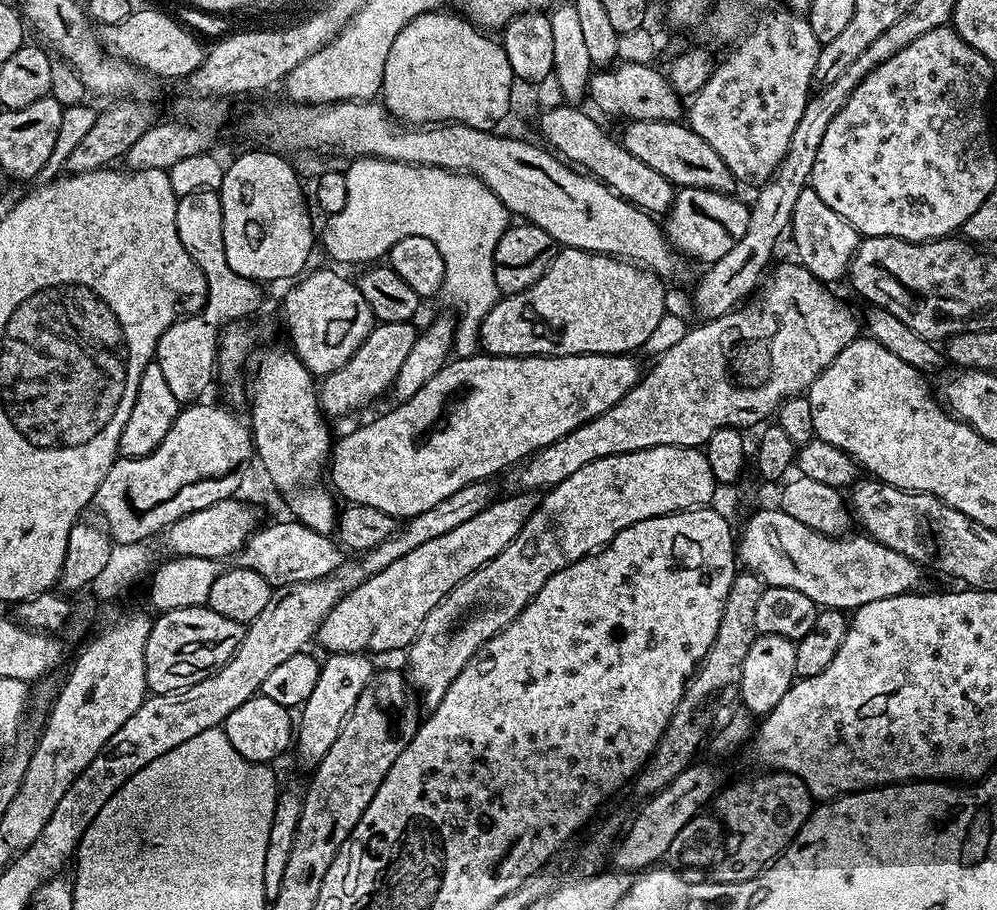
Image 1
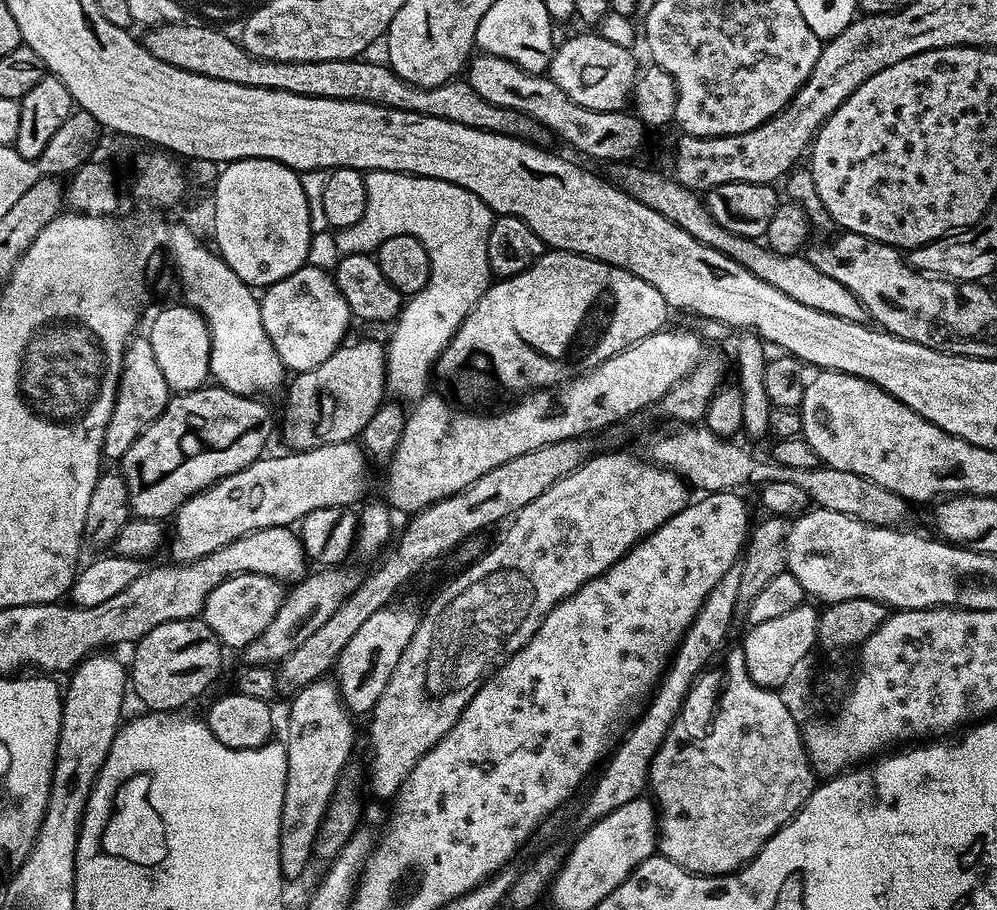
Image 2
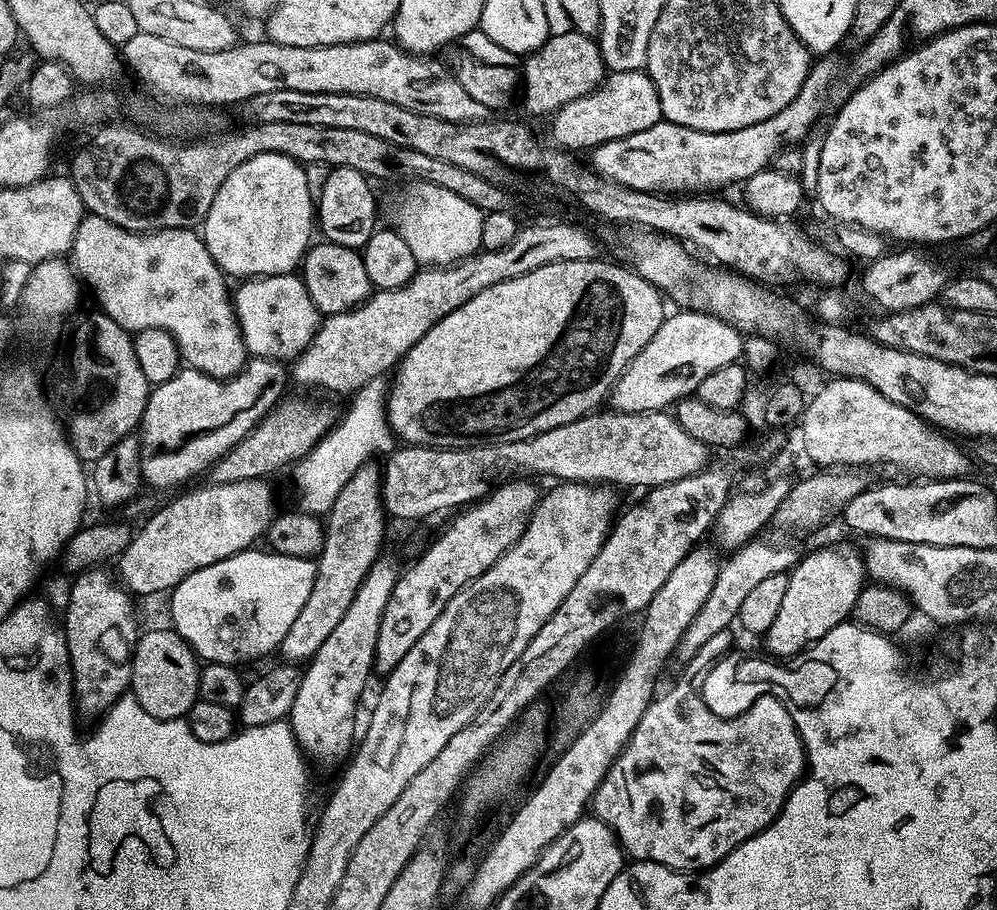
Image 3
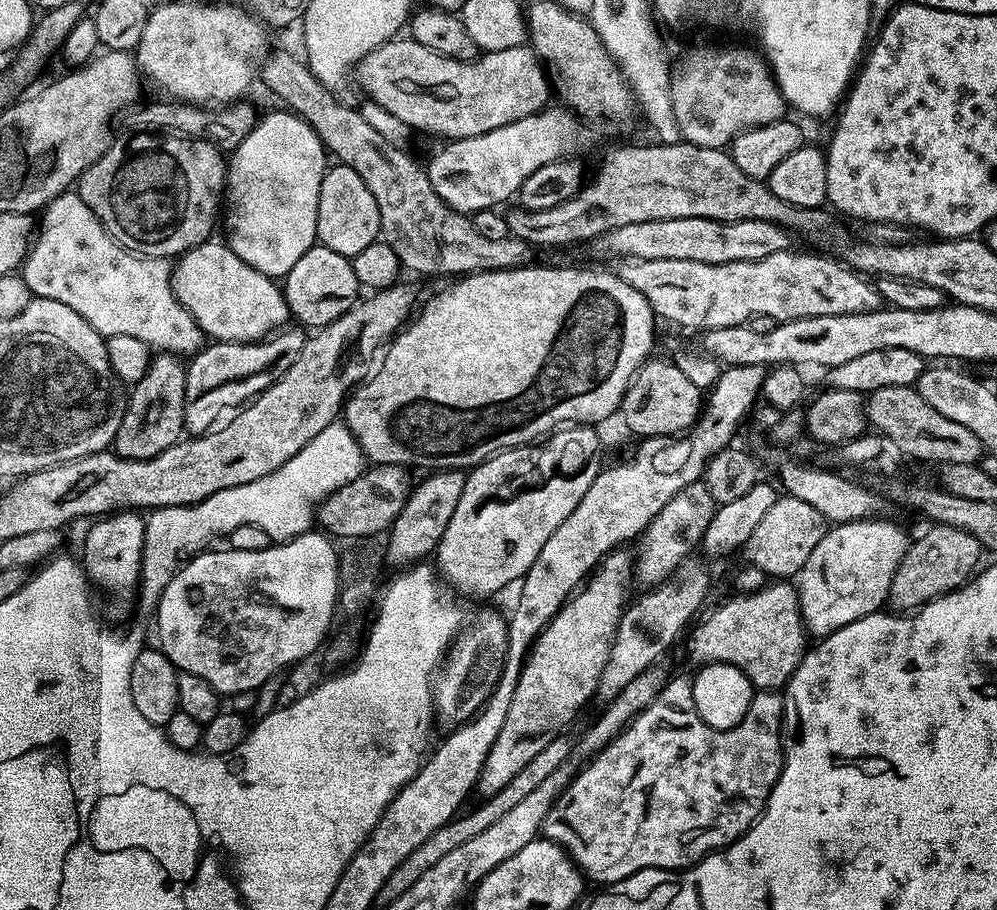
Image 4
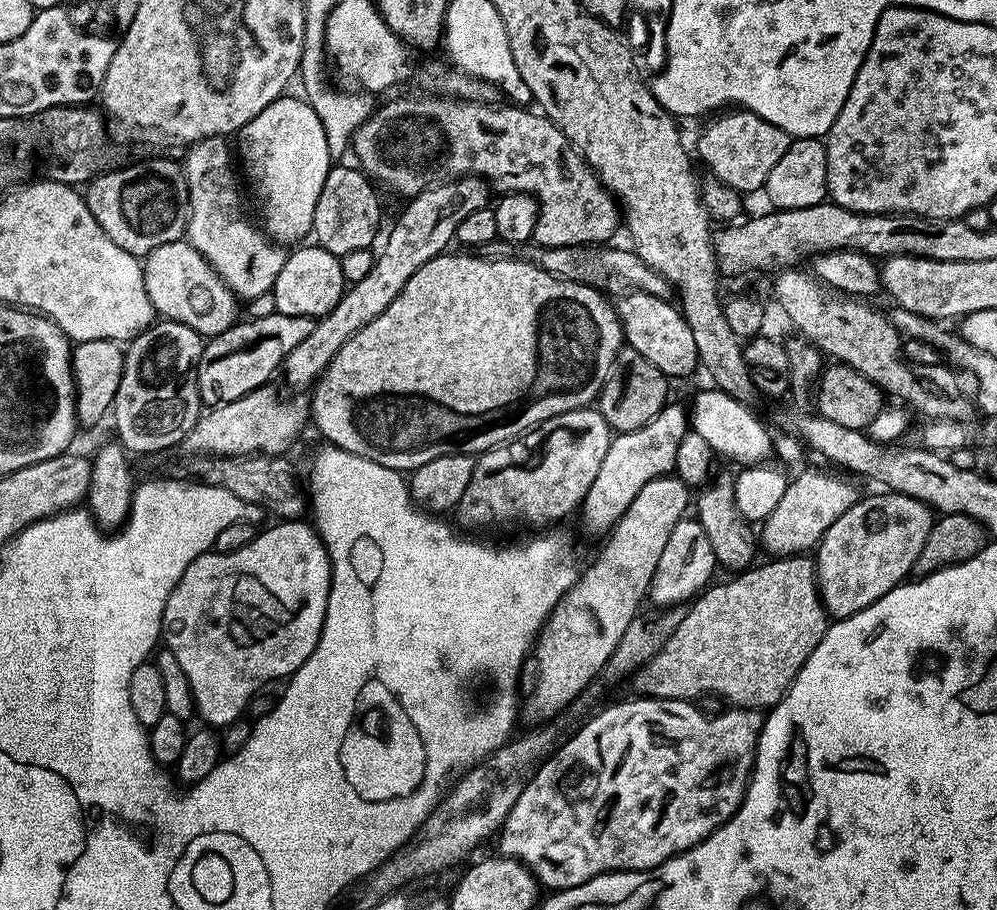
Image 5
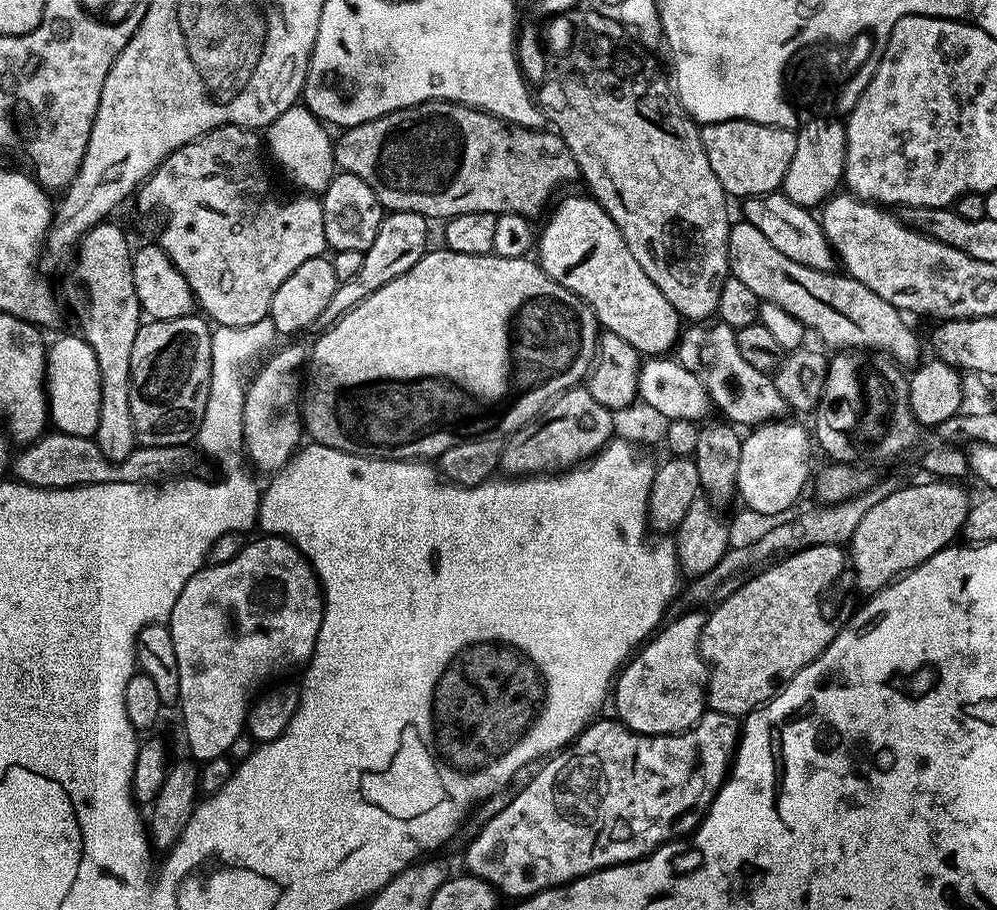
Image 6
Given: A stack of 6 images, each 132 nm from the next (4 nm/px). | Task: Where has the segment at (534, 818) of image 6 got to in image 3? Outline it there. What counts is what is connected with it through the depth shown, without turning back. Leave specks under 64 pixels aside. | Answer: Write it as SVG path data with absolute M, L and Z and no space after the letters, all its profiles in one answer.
M719 636L710 639L709 642L704 642L702 649L698 650L697 654L694 654L694 658L688 664L683 665L681 669L683 675L677 680L673 688L669 692L662 693L663 691L661 691L653 699L652 703L648 705L646 714L642 714L638 726L632 731L632 736L628 739L627 746L621 750L620 756L610 766L606 778L600 783L596 793L592 796L590 808L594 813L595 819L600 820L616 833L616 839L619 840L625 857L631 858L633 861L661 864L667 868L675 868L689 874L696 874L701 870L713 868L721 860L726 859L742 842L754 838L763 828L770 826L774 822L774 818L782 810L786 798L791 794L792 789L800 783L806 771L804 744L801 742L798 730L794 726L794 718L788 712L787 703L779 695L760 695L748 710L738 717L730 717L728 719L716 717L707 708L697 685L705 678L712 665L729 651L730 646L728 646L726 639L728 638Z

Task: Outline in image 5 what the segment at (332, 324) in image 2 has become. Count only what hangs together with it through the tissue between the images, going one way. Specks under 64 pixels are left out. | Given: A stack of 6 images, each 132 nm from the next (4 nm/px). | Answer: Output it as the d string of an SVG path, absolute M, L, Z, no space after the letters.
M181 238L158 246L153 252L143 257L142 267L146 294L150 294L153 309L163 319L182 322L204 338L222 334L227 328L231 328L233 324L237 323L236 304L238 305L238 297L236 293L230 291L224 279L210 266L210 262L206 262L203 254L192 248L187 239Z

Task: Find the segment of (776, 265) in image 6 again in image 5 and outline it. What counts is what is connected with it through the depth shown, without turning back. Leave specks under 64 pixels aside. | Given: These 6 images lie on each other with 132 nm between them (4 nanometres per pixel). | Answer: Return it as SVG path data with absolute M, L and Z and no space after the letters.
M780 270L776 276L776 300L780 303L782 311L788 315L790 323L796 327L795 331L805 340L816 345L825 357L841 364L849 364L858 370L866 379L876 383L889 397L897 396L897 401L910 405L924 418L937 418L939 420L970 420L974 416L974 400L964 396L960 389L961 377L951 367L943 363L913 364L909 362L902 351L902 337L895 326L888 320L883 311L871 308L871 303L860 298L853 298L845 294L833 294L825 285L816 279L815 275L807 271Z

